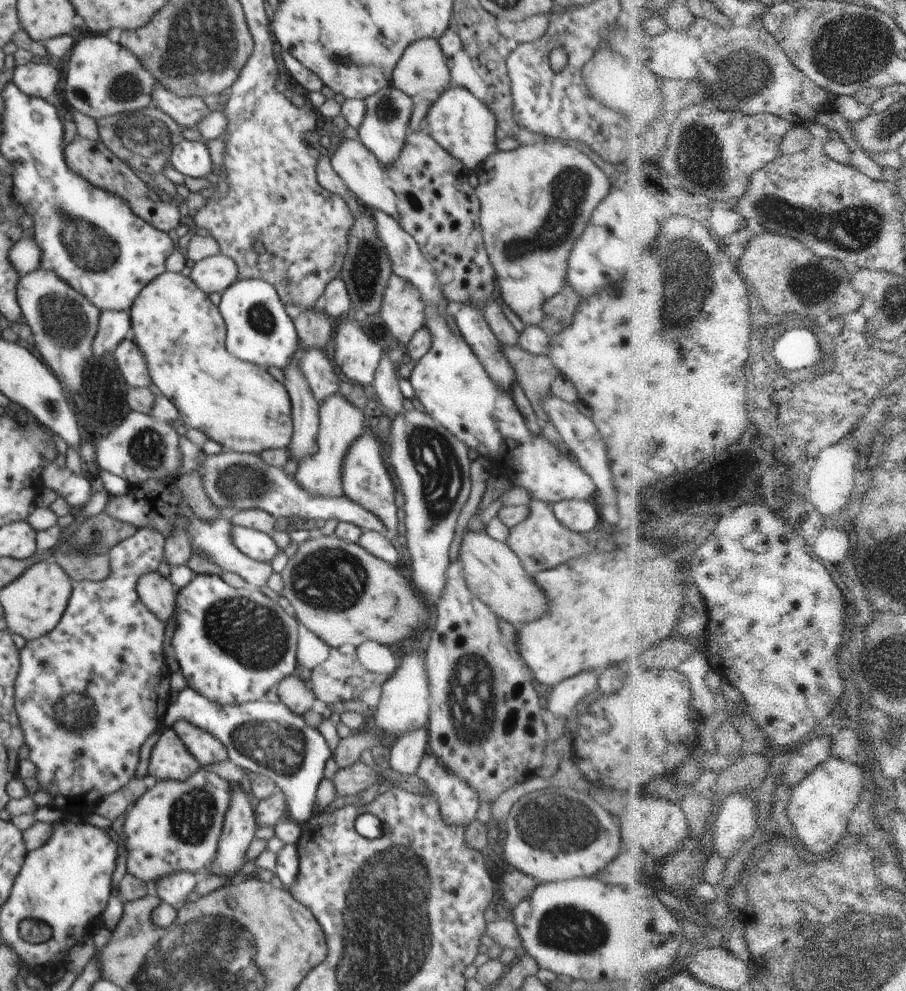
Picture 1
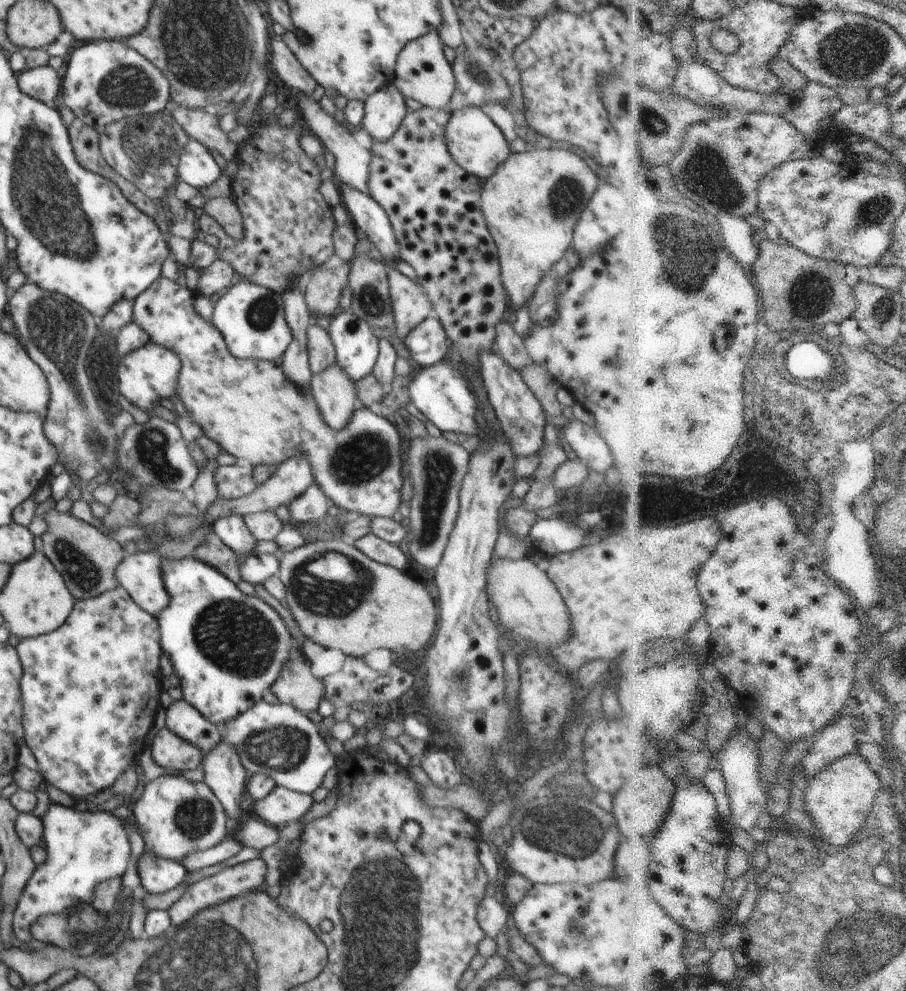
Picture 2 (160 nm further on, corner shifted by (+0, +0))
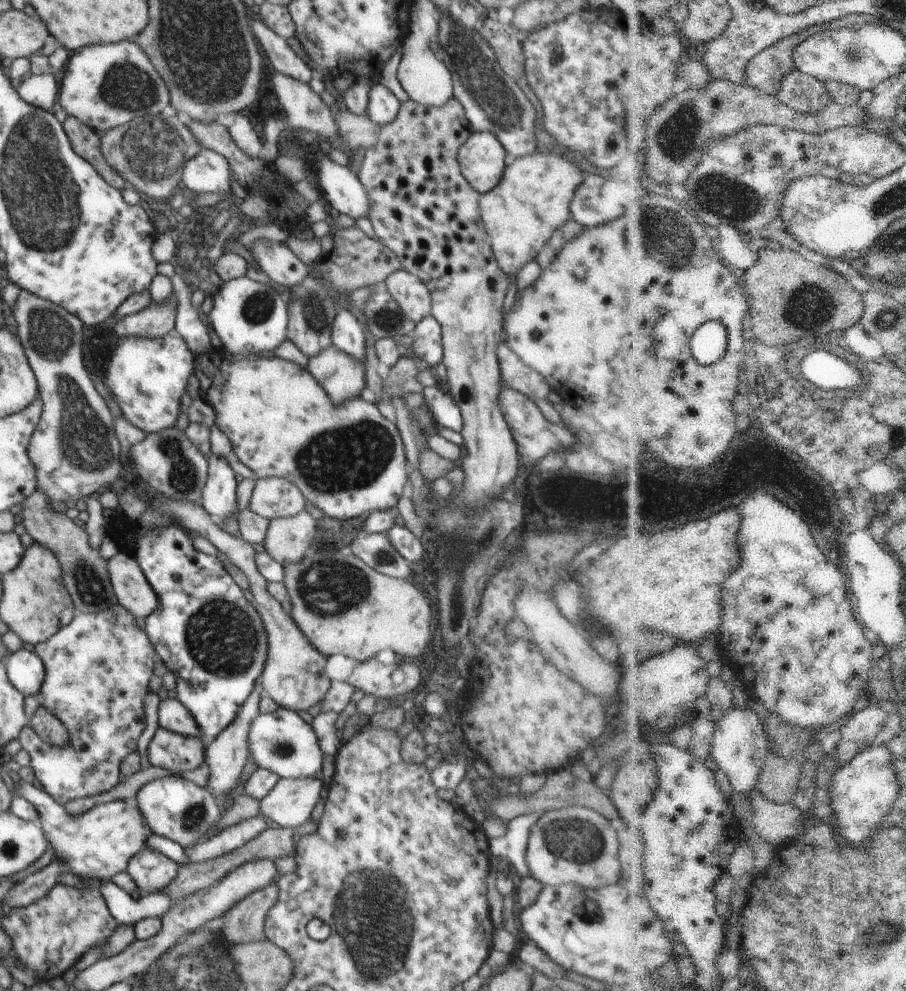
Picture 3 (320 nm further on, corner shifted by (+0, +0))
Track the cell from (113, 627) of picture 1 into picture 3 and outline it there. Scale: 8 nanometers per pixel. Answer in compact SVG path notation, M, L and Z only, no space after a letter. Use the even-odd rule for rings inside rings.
M116 604L99 613L76 612L72 622L70 622L68 626L61 628L56 634L54 634L54 636L51 636L43 643L34 645L34 652L42 659L45 668L45 677L44 683L41 685L38 693L25 696L26 709L32 714L33 712L40 710L40 708L46 708L52 716L56 716L56 718L66 726L66 730L68 730L68 746L58 748L58 746L46 744L46 742L34 732L31 726L26 726L26 728L22 730L19 735L19 740L22 749L30 755L30 768L35 773L36 778L38 778L38 782L42 784L43 790L49 796L52 796L58 804L65 806L68 802L71 802L74 799L92 797L110 791L121 781L119 766L122 760L126 758L128 754L132 754L132 752L137 750L138 740L146 727L143 700L148 692L151 692L149 690L149 684L154 675L154 666L156 666L156 661L158 660L156 650L154 650L154 646L152 646L152 640L150 640L150 636L146 636L144 630L146 630L146 628L144 628L143 620L139 620L136 616L133 616L132 612L128 612L124 606Z

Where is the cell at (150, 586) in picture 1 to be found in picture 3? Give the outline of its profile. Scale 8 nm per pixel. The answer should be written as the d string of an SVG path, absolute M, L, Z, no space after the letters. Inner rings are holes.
M124 552L116 553L107 560L107 573L118 604L139 620L145 620L161 606L158 594L146 580L136 558Z

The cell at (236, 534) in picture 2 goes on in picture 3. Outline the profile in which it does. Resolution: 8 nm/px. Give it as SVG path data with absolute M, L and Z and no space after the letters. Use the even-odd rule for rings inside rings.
M211 454L208 460L209 474L200 504L213 519L237 518L241 512L236 491L239 481L225 458Z

